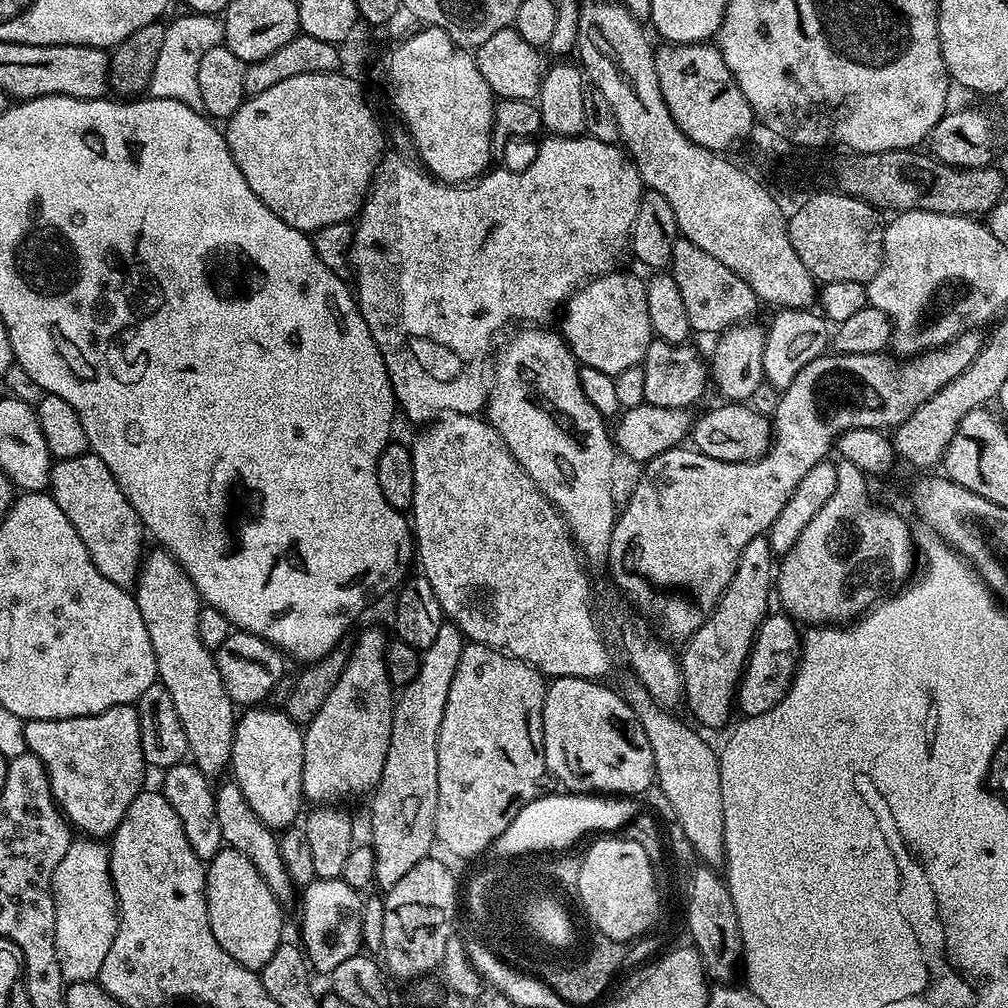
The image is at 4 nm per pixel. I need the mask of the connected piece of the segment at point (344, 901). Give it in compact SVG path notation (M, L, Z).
M315 880L303 885L304 901L300 904L300 936L306 959L313 969L324 974L331 974L338 970L346 958L361 955L360 943L364 940L364 904L360 901L361 893L351 888L344 880Z

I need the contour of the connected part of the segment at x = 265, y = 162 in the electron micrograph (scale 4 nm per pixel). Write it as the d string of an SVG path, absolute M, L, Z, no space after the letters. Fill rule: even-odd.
M339 70L322 74L298 74L294 78L277 82L274 86L270 86L270 90L262 90L262 94L248 96L242 102L242 106L238 106L238 110L228 117L226 127L223 129L226 142L230 146L230 154L234 162L238 162L238 170L242 170L242 178L246 178L246 186L250 186L250 190L254 190L254 194L258 194L258 198L262 198L262 202L270 206L273 214L282 218L282 222L294 226L305 234L313 234L319 228L334 226L335 223L349 223L359 213L364 198L368 195L368 189L372 187L372 176L382 159L380 124L372 117L372 108L368 105L367 98L360 93L360 86L362 86L360 80L351 80Z

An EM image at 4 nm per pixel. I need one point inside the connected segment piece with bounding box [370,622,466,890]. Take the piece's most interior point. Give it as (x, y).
(404, 802)

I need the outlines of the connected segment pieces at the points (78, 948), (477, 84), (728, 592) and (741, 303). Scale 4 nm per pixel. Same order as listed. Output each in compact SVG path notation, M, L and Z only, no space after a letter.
M73 839L62 862L58 862L58 870L54 870L52 875L56 961L60 963L60 973L68 984L96 980L110 946L114 946L114 934L120 917L116 910L116 891L108 869L109 851L109 845L99 839Z
M424 26L419 30L421 32L406 37L401 44L394 45L385 54L384 84L392 95L392 104L396 107L401 122L408 127L408 136L420 155L423 167L437 180L459 186L483 176L493 163L492 130L497 101L486 78L482 78L482 70L478 70L475 55L469 49L459 48L450 34L446 34L446 30L441 28Z
M767 535L759 536L758 538L750 538L750 542L746 542L746 550L742 550L742 554L738 558L738 566L734 570L734 578L730 578L730 582L726 586L726 590L720 596L720 600L714 606L714 610L706 618L706 622L702 622L702 626L694 633L693 636L687 637L686 643L683 645L684 648L684 657L681 655L679 657L678 663L680 666L681 673L684 678L684 695L683 699L688 700L688 708L692 711L691 719L695 721L697 725L705 724L708 728L720 728L728 719L732 716L732 708L734 712L734 701L736 698L736 689L740 686L740 677L744 674L744 666L748 662L748 651L752 648L752 643L756 637L756 631L761 622L764 621L764 617L769 615L770 608L768 608L768 592L770 596L770 589L774 584L774 560L772 564L772 559L774 559L774 553L770 542L768 541Z
M678 238L674 242L670 271L674 282L678 282L678 290L682 293L682 303L686 306L686 314L690 318L693 333L719 334L755 317L752 315L756 312L758 301L754 290L750 290L750 286L746 286L746 282L742 282L742 278L738 278L734 270L722 266L718 258L706 254L702 246Z

